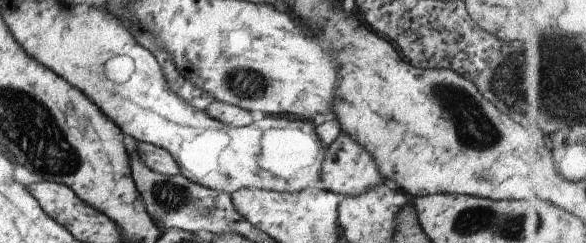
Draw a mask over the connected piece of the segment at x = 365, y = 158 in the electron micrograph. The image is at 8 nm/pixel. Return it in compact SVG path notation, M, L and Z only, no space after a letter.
M341 132L329 146L326 146L325 150L320 170L320 177L325 190L340 196L358 195L371 187L386 182L372 156L347 133Z

